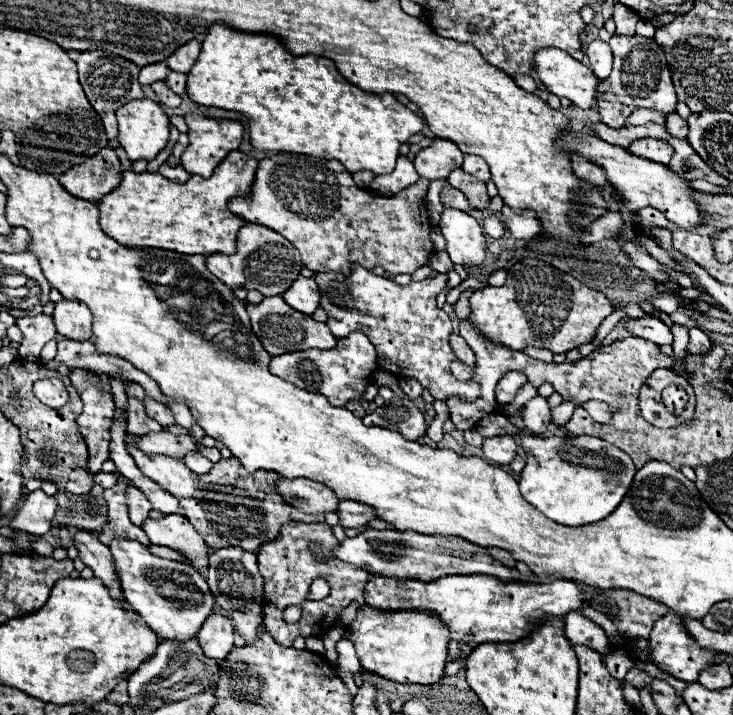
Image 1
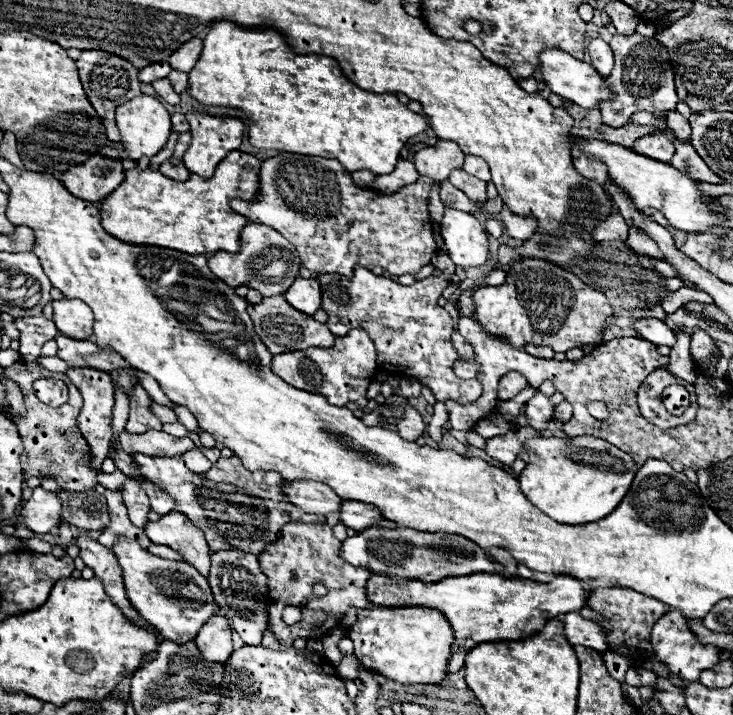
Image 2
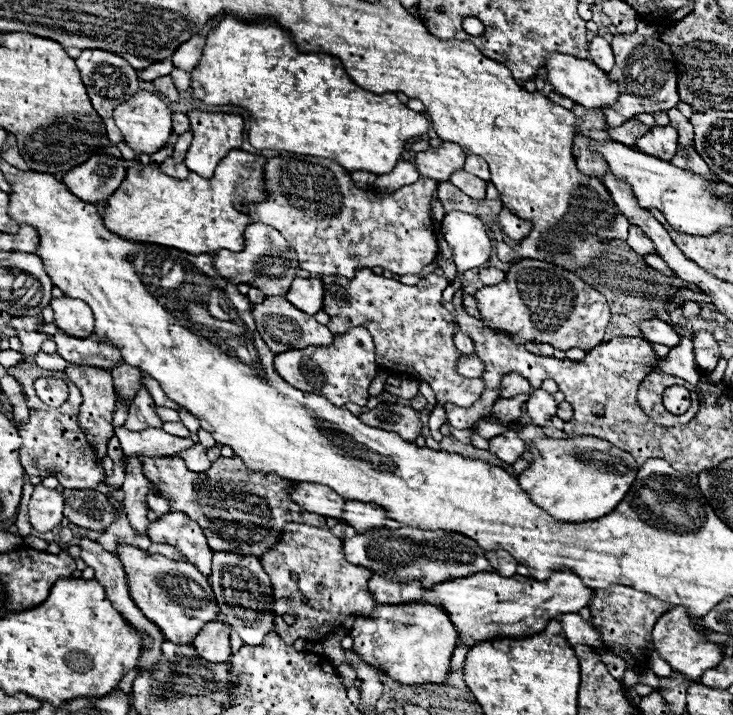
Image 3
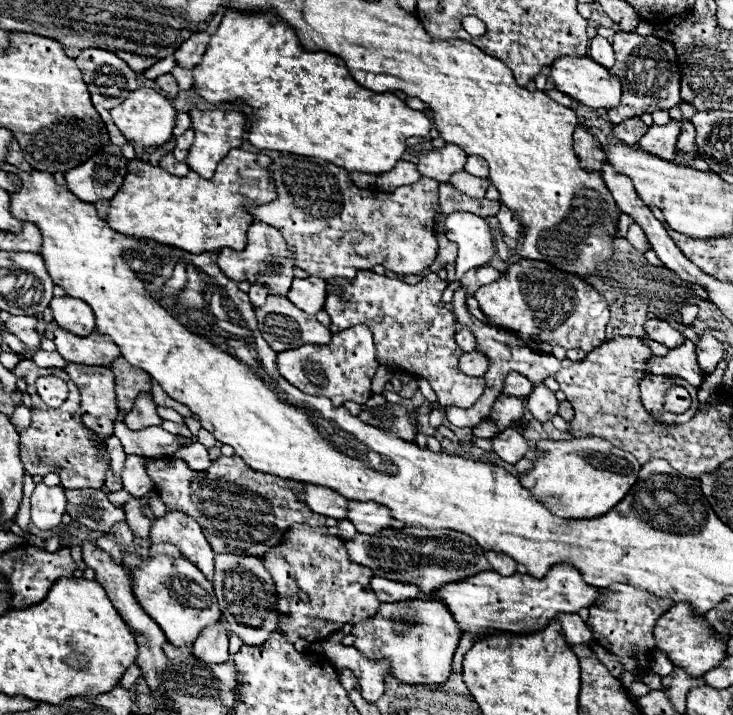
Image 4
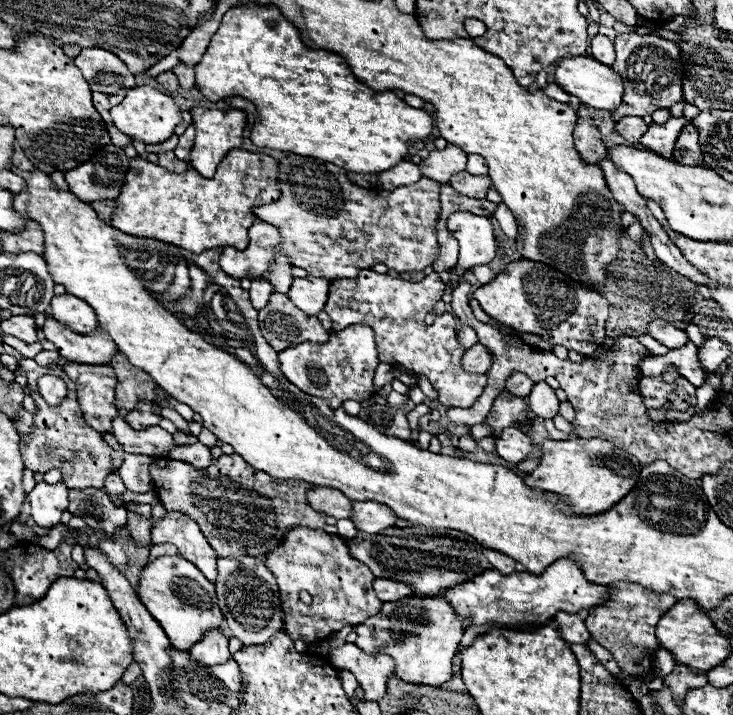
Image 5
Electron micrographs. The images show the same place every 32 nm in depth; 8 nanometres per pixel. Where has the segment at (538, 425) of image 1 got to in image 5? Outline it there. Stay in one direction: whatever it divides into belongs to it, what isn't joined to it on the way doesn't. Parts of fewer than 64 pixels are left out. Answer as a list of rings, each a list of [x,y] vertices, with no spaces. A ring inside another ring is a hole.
[[[546,382],[534,384],[530,396],[528,396],[528,408],[534,412],[536,418],[552,420],[558,414],[558,398],[554,390]]]

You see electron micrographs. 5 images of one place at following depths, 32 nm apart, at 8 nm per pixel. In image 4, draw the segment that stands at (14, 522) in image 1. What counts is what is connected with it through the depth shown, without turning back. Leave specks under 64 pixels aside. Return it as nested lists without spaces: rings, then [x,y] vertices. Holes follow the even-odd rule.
[[[36,484],[30,496],[30,514],[32,514],[32,524],[38,530],[58,528],[64,516],[64,508],[66,508],[66,496],[62,486],[50,488],[44,484]]]

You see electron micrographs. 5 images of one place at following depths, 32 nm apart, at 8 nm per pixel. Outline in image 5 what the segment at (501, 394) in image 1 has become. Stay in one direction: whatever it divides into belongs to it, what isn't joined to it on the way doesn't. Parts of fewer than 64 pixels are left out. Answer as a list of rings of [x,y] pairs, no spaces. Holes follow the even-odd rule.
[[[512,374],[508,380],[506,380],[506,390],[518,394],[518,396],[528,396],[530,390],[532,390],[534,382],[528,380],[524,374]]]

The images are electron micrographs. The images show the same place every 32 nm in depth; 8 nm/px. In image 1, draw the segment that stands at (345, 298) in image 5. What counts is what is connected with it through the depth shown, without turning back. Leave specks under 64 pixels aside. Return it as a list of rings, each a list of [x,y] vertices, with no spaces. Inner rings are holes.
[[[352,264],[348,276],[338,272],[316,272],[314,280],[320,290],[320,308],[328,312],[326,324],[336,338],[348,338],[350,332],[366,334],[376,348],[380,368],[396,376],[410,376],[418,380],[436,400],[446,400],[450,396],[472,400],[478,396],[480,386],[476,382],[460,382],[448,368],[450,362],[456,360],[448,344],[452,322],[440,308],[436,308],[436,296],[446,288],[446,274],[400,286],[358,264]]]

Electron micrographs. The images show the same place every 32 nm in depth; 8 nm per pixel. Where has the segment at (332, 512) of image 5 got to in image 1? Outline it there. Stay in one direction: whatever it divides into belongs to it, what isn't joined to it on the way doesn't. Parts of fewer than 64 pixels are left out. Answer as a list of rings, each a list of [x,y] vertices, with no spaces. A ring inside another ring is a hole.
[[[280,476],[274,484],[274,490],[282,496],[282,500],[286,504],[290,504],[306,514],[334,512],[340,502],[330,488],[310,482],[310,480],[302,480],[302,478],[288,480],[288,478]]]

